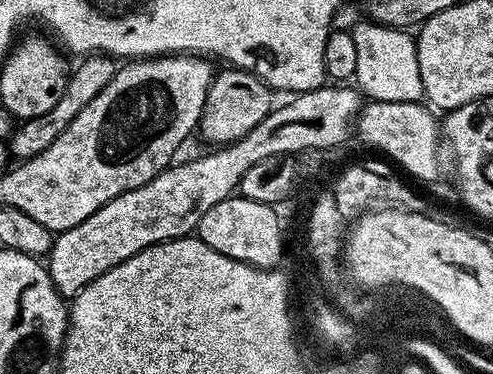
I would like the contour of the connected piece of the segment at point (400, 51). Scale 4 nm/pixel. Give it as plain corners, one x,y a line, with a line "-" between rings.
372,20
364,21
355,23
349,30
356,47
356,72
353,77
356,87
372,101
383,103
420,101
424,94
416,39
404,29
384,26

